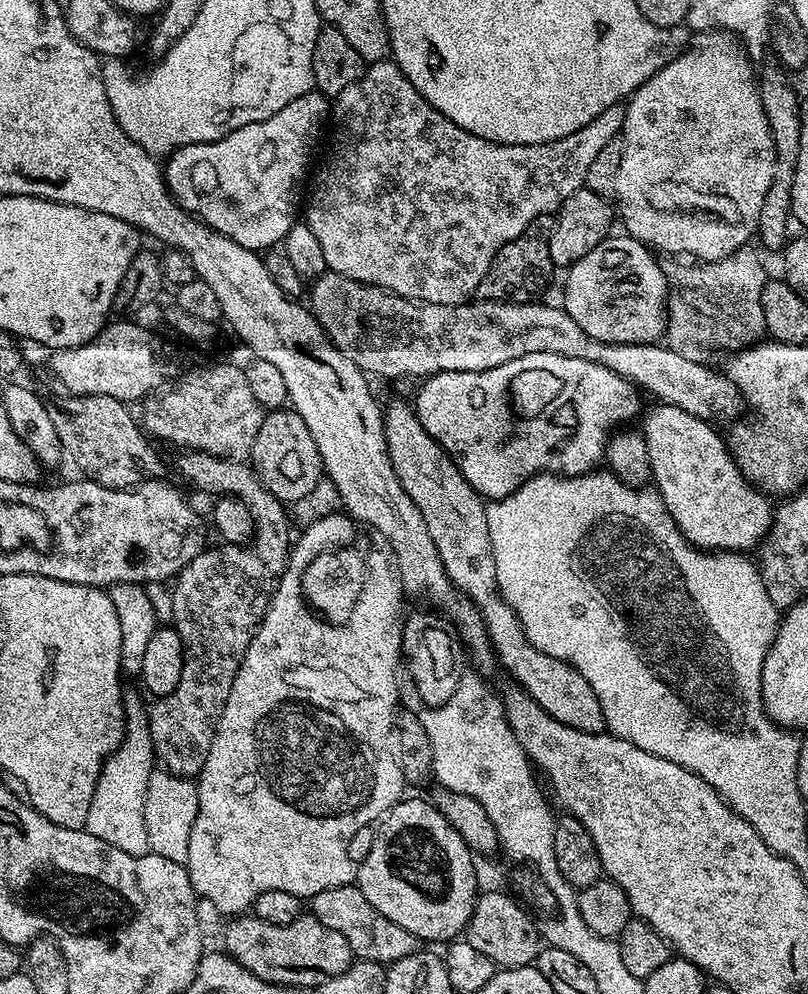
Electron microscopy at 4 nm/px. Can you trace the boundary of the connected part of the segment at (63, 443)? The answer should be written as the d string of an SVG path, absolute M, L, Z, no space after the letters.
M109 395L69 397L62 409L53 409L52 421L58 432L61 449L74 460L85 477L107 488L130 490L145 478L165 475L157 454L148 444L149 439L132 418L123 401Z

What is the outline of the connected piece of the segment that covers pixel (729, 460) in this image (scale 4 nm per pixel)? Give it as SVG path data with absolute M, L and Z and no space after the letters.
M656 402L653 405L642 427L646 450L649 451L649 466L652 468L651 479L663 497L669 514L679 526L680 533L688 539L689 544L701 550L743 553L748 550L744 548L755 549L772 526L774 508L771 503L768 505L769 497L753 487L740 472L733 453L730 450L728 453L723 438L712 429L715 427L709 421L700 420L694 414L686 414L686 410L673 404Z

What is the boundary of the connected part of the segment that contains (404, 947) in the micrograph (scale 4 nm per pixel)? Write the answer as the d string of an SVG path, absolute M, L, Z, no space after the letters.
M355 883L334 886L330 890L322 890L311 897L311 915L315 916L322 926L330 926L330 930L338 930L348 942L355 957L370 962L378 962L390 966L402 958L410 958L410 954L418 954L422 950L422 942L410 930L398 926L398 922L390 922L386 914L378 914L370 902L366 902L366 894Z

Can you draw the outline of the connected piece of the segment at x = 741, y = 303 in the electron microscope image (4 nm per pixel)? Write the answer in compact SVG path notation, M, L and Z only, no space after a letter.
M750 246L740 248L724 259L695 260L685 252L663 252L659 255L660 268L669 279L669 302L666 313L664 340L666 346L683 357L694 358L694 348L708 346L736 352L759 341L767 331L761 306L761 292L768 281L760 258Z

